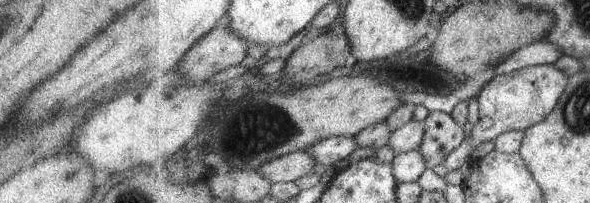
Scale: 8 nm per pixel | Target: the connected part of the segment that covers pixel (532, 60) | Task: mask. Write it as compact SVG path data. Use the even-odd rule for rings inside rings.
M546 41L535 42L522 47L518 52L510 55L506 61L495 68L497 74L512 73L524 67L541 64L556 64L556 61L563 57L558 45Z

